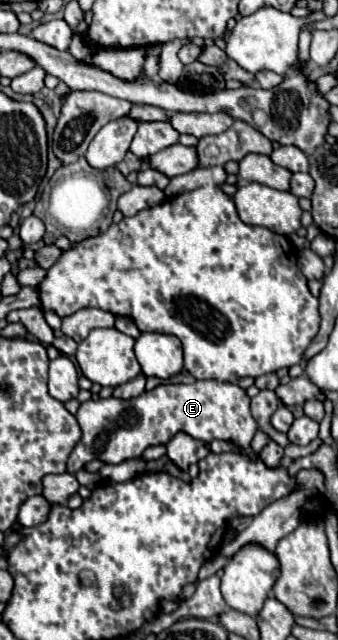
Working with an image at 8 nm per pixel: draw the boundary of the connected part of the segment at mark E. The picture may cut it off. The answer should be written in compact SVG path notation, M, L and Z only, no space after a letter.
M218 380L160 384L132 400L120 400L114 396L88 400L80 404L76 420L82 428L82 438L68 458L70 474L76 474L94 458L110 464L138 458L148 446L166 444L180 430L204 442L230 440L244 450L248 450L252 436L258 430L258 424L250 414L250 398L246 390L238 384L224 384Z

